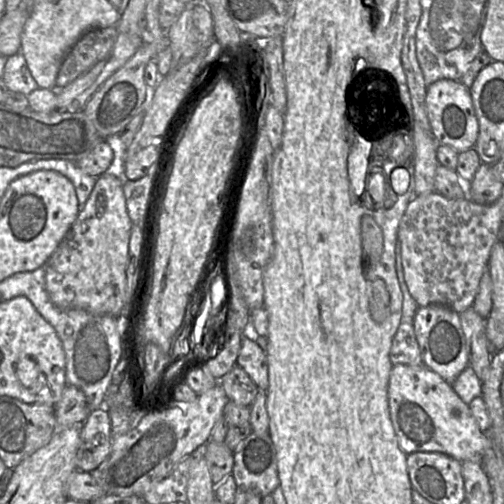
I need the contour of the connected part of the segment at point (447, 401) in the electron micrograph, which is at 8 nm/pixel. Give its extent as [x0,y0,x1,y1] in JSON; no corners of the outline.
[388,365,490,462]

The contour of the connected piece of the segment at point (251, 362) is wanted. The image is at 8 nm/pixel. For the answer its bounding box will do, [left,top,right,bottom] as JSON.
[237,337,268,391]

